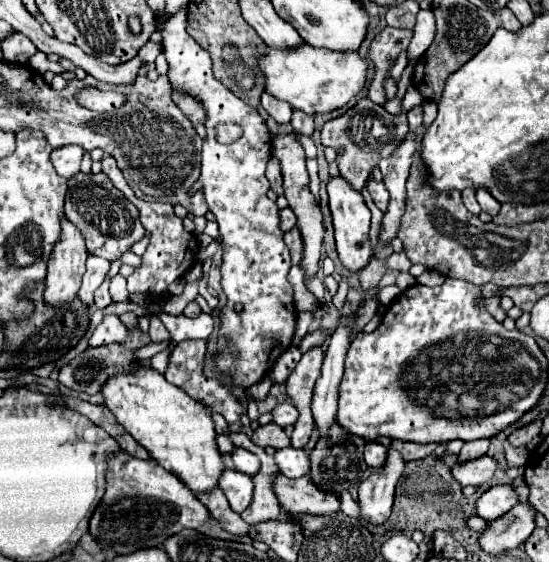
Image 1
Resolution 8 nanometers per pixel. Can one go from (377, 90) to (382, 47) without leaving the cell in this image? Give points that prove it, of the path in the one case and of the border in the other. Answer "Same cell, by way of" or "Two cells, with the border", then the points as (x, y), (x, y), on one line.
Same cell, by way of (383, 67)

